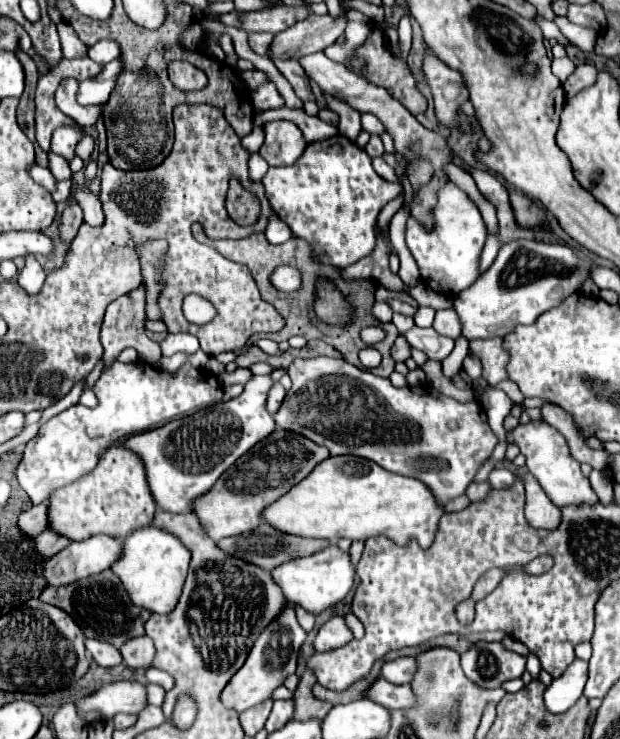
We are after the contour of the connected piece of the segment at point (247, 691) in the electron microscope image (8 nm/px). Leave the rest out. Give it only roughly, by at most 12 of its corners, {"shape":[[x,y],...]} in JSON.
{"shape":[[294,605],[266,625],[222,691],[226,707],[262,703],[296,673],[306,631]]}

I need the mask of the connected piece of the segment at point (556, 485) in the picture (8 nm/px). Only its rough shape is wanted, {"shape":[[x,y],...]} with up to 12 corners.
{"shape":[[544,421],[508,431],[554,505],[596,503],[566,439]]}

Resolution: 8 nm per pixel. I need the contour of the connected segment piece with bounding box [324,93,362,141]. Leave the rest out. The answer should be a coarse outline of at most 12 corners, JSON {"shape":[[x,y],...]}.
{"shape":[[324,93],[328,107],[340,115],[338,131],[356,141],[360,113]]}

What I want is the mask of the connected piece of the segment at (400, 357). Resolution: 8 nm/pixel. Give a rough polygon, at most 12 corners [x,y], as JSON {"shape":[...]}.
{"shape":[[398,337],[392,347],[394,361],[410,357],[410,345]]}

